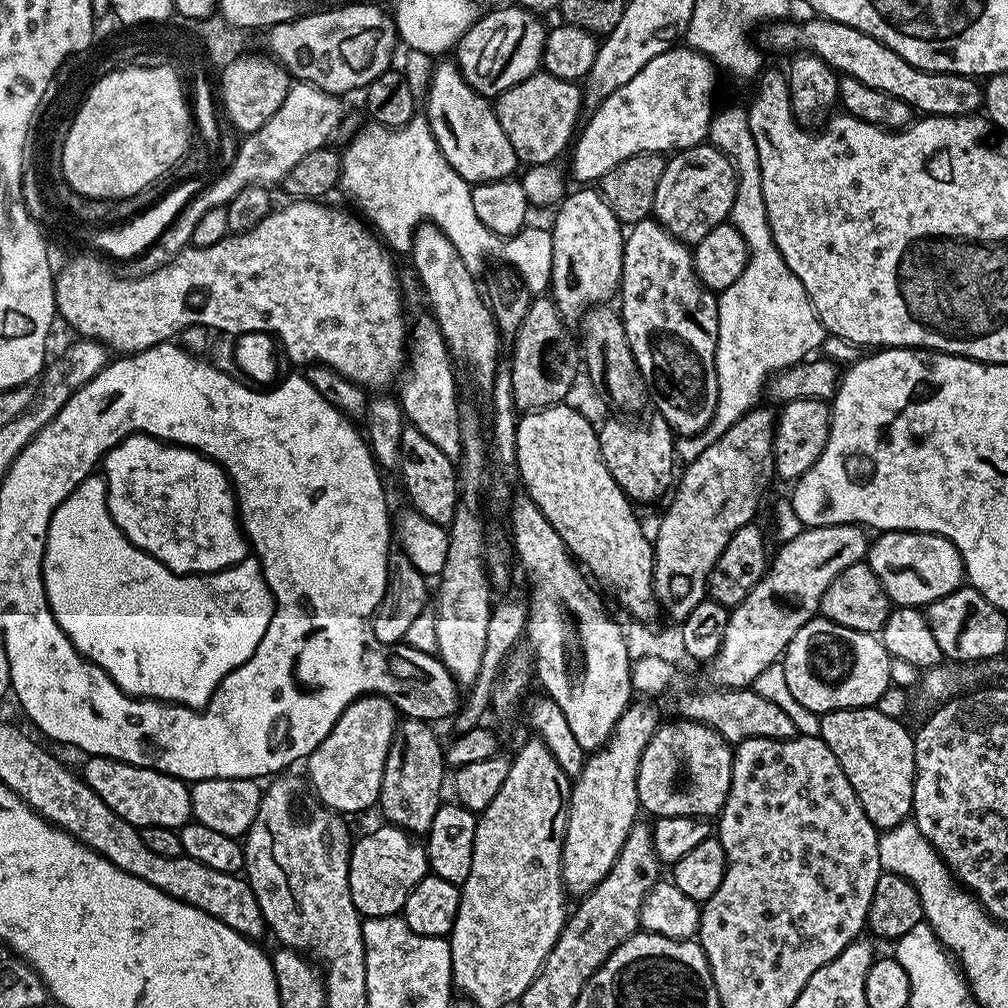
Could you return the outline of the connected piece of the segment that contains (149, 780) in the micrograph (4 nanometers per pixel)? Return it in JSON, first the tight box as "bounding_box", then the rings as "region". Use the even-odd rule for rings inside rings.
{"bounding_box":[82,756,192,830],"region":[[[88,756],[82,778],[102,798],[118,818],[130,822],[137,830],[146,826],[166,826],[181,829],[192,820],[192,794],[189,785],[177,776],[139,768],[108,756]]]}

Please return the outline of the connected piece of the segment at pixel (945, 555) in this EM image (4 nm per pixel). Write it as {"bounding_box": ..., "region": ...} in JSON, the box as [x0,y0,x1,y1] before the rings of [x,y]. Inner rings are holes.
{"bounding_box":[866,531,965,609],"region":[[[881,531],[880,536],[871,541],[866,557],[866,563],[874,575],[880,580],[884,592],[893,605],[901,608],[923,609],[936,600],[946,598],[965,583],[964,563],[960,552],[946,537],[933,532],[886,532]]]}

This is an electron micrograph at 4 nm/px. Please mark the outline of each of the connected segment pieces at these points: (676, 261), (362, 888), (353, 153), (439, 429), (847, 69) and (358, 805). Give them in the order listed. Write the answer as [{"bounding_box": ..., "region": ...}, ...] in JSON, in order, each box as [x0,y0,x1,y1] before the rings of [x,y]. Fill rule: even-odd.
[{"bounding_box":[618,218,720,438],"region":[[[655,218],[639,220],[637,224],[631,225],[630,231],[624,238],[624,253],[622,254],[622,274],[620,275],[620,286],[618,289],[618,311],[624,329],[629,338],[635,338],[632,353],[636,359],[638,370],[644,376],[646,387],[650,393],[651,403],[656,403],[655,411],[664,416],[665,422],[675,430],[681,437],[687,438],[703,433],[712,421],[713,414],[716,413],[716,403],[718,402],[718,374],[716,373],[716,335],[718,334],[718,306],[720,301],[717,293],[708,291],[704,284],[696,276],[696,271],[692,265],[692,248],[683,244],[676,236],[671,236]]]},{"bounding_box":[348,826,429,917],"region":[[[383,826],[368,832],[360,841],[351,845],[348,853],[348,877],[350,878],[350,898],[354,898],[354,906],[360,911],[361,917],[394,916],[403,913],[406,898],[414,886],[424,876],[429,875],[428,854],[423,843],[413,838],[402,828]]]},{"bounding_box":[339,115,554,294],"region":[[[413,115],[411,122],[403,124],[401,128],[387,128],[375,122],[368,122],[368,125],[349,142],[348,149],[343,149],[340,158],[339,187],[342,192],[344,188],[345,194],[364,211],[363,219],[379,233],[383,243],[393,253],[407,253],[411,249],[412,235],[419,224],[425,222],[437,224],[442,234],[450,238],[462,262],[466,262],[466,270],[470,270],[473,274],[483,273],[489,267],[487,264],[491,256],[501,256],[504,259],[501,261],[519,276],[529,293],[544,294],[549,291],[554,266],[554,242],[551,231],[547,227],[525,226],[518,234],[505,238],[495,236],[490,230],[486,230],[486,226],[478,222],[478,214],[474,214],[472,185],[453,170],[450,162],[446,162],[438,142],[428,129],[428,121],[423,115]]]},{"bounding_box":[398,313,461,461],"region":[[[431,313],[420,315],[410,328],[410,343],[406,356],[406,365],[401,373],[398,385],[398,399],[404,411],[405,419],[411,427],[418,429],[429,438],[438,450],[457,461],[461,454],[461,409],[456,400],[456,378],[451,353],[445,346],[440,324]]]},{"bounding_box":[758,18,984,116],"region":[[[792,18],[765,23],[759,29],[759,32],[761,31],[760,40],[758,36],[759,47],[765,53],[788,52],[787,54],[792,54],[797,49],[812,52],[818,58],[825,60],[832,67],[833,72],[840,76],[858,78],[858,82],[906,102],[909,108],[925,116],[971,116],[981,111],[984,94],[981,85],[973,77],[959,76],[953,72],[927,72],[921,68],[914,67],[910,62],[906,62],[901,56],[894,54],[894,50],[890,50],[882,41],[870,38],[862,30],[854,30],[850,26],[839,24],[833,20],[812,19],[816,20],[808,20],[805,24],[800,25],[796,25]]]},{"bounding_box":[306,696,384,814],"region":[[[365,696],[357,700],[340,715],[338,722],[334,722],[324,741],[306,757],[315,799],[337,814],[364,812],[380,799],[384,761],[379,755],[360,756],[360,736],[370,751],[381,751],[380,704],[382,700],[378,696]]]}]

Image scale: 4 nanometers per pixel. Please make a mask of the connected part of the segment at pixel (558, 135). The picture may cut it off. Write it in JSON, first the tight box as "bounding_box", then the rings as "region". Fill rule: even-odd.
{"bounding_box":[494,70,582,166],"region":[[[541,70],[502,93],[494,107],[502,130],[506,130],[506,138],[510,138],[510,146],[514,146],[517,161],[528,166],[550,164],[573,141],[578,126],[576,119],[582,109],[582,88],[579,83],[559,80]]]}

